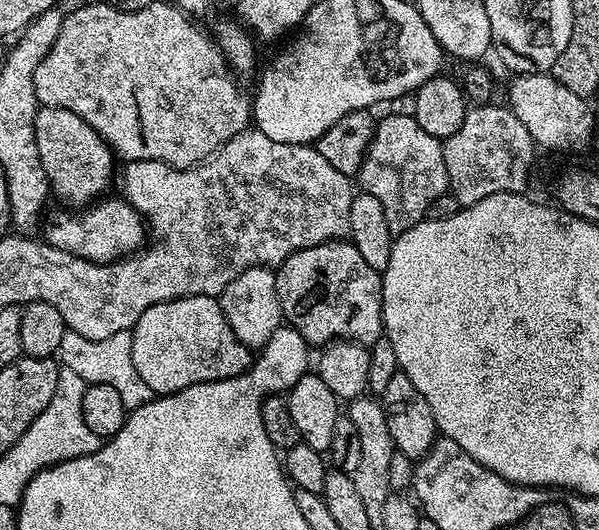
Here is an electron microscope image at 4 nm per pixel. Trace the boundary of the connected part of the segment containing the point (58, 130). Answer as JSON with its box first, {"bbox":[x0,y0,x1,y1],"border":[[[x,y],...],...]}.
{"bbox":[35,105,115,208],"border":[[[42,105],[38,109],[37,115],[35,116],[35,148],[39,148],[39,160],[43,160],[43,172],[47,172],[49,177],[49,189],[51,191],[52,197],[54,199],[58,198],[58,203],[64,204],[69,208],[85,208],[90,204],[96,203],[98,199],[106,193],[105,189],[109,185],[114,185],[115,174],[113,178],[113,158],[115,159],[115,150],[114,147],[109,146],[103,139],[99,136],[99,132],[95,132],[95,128],[91,128],[91,124],[87,124],[87,120],[83,120],[79,115],[76,115],[75,112],[68,111],[67,108],[63,107],[51,107]]]}

